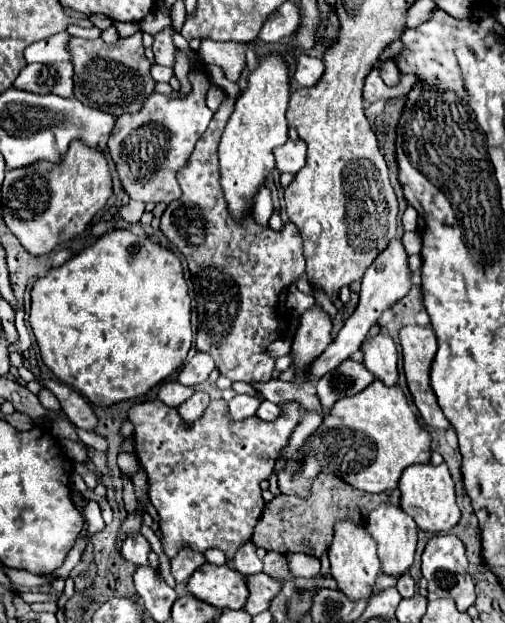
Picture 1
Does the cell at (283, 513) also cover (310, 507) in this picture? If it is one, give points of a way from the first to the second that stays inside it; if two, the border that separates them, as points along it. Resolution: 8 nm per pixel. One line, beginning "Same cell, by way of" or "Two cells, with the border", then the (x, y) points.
Same cell, by way of (297, 511)

